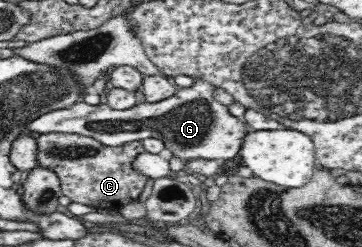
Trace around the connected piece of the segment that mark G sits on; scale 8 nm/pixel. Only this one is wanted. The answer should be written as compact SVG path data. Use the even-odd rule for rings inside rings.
M195 79L191 86L182 88L175 95L157 103L146 101L130 107L116 110L107 104L88 105L79 101L70 107L57 109L42 115L29 123L28 131L39 133L74 133L90 137L105 145L119 147L124 143L154 137L164 141L165 147L173 154L188 160L203 158L223 161L233 159L243 143L249 128L246 123L229 114L213 95L216 87L203 79Z

